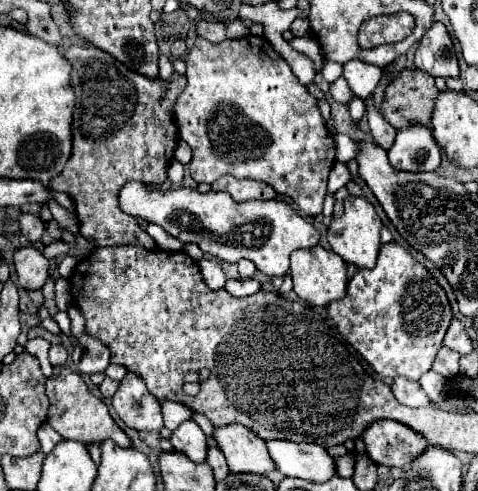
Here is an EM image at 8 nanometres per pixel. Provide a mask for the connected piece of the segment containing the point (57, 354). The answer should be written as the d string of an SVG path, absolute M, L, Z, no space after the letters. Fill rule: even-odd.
M56 344L50 348L50 364L52 366L64 366L66 362L66 348L62 344Z

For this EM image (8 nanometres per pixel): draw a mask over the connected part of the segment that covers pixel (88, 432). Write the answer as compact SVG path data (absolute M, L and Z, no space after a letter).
M62 368L58 376L52 376L46 380L46 396L50 400L50 410L48 410L48 424L62 434L62 438L68 440L78 440L82 444L102 444L104 440L114 440L122 448L130 448L132 442L126 436L126 432L112 420L108 406L96 398L84 380L80 378L78 372L70 368Z

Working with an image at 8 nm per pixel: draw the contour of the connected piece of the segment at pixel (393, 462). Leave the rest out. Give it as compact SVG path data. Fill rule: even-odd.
M394 420L374 422L364 432L362 440L366 444L368 458L386 468L404 468L404 464L410 464L410 460L428 446L422 436Z

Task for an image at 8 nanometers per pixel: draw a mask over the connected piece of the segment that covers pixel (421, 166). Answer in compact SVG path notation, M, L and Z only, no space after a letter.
M422 126L400 130L394 146L388 150L390 164L408 172L434 172L440 166L440 148L432 132Z

